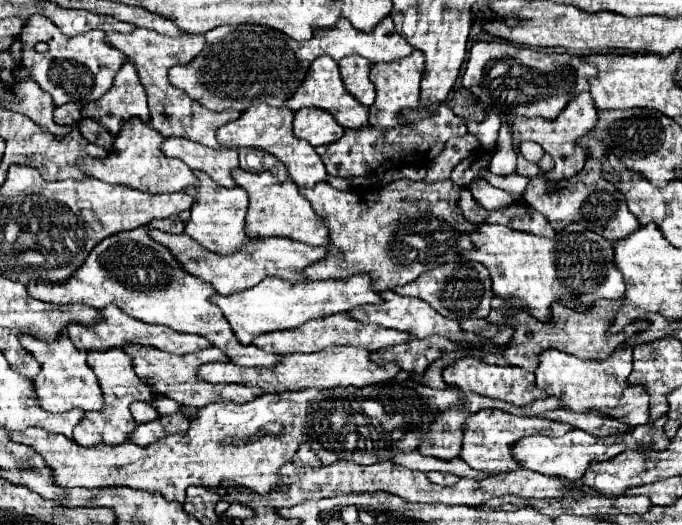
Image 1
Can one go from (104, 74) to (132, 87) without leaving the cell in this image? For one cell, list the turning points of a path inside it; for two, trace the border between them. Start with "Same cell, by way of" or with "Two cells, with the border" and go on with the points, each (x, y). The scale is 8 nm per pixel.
Two cells, with the border (84, 106), (98, 100), (98, 98), (101, 98), (110, 90), (118, 70), (127, 61)

